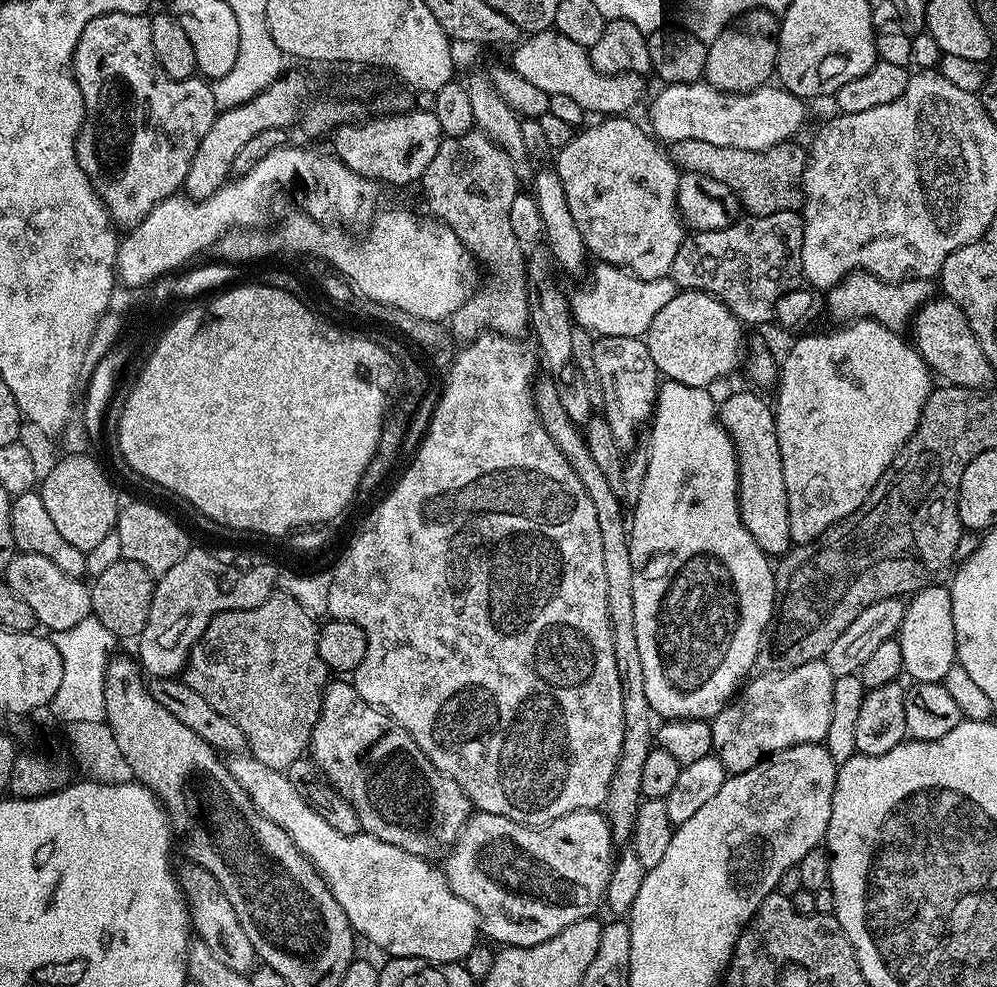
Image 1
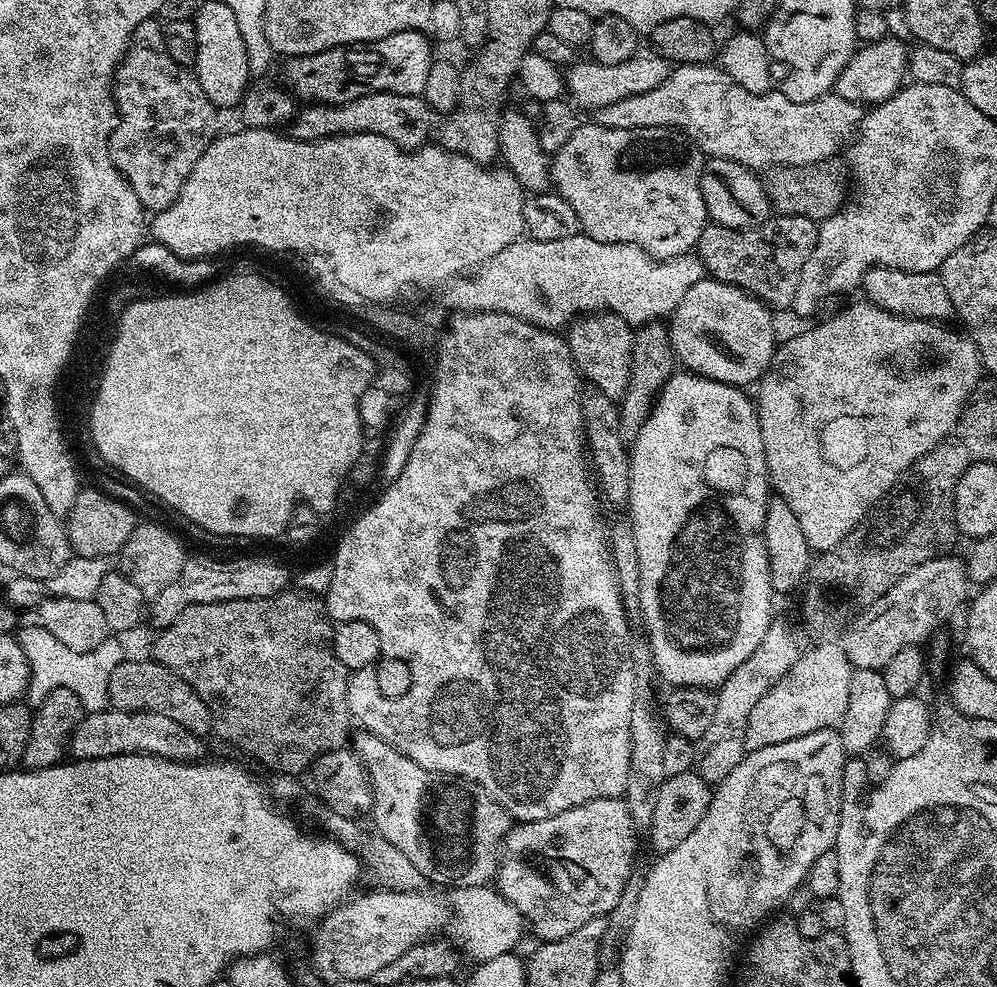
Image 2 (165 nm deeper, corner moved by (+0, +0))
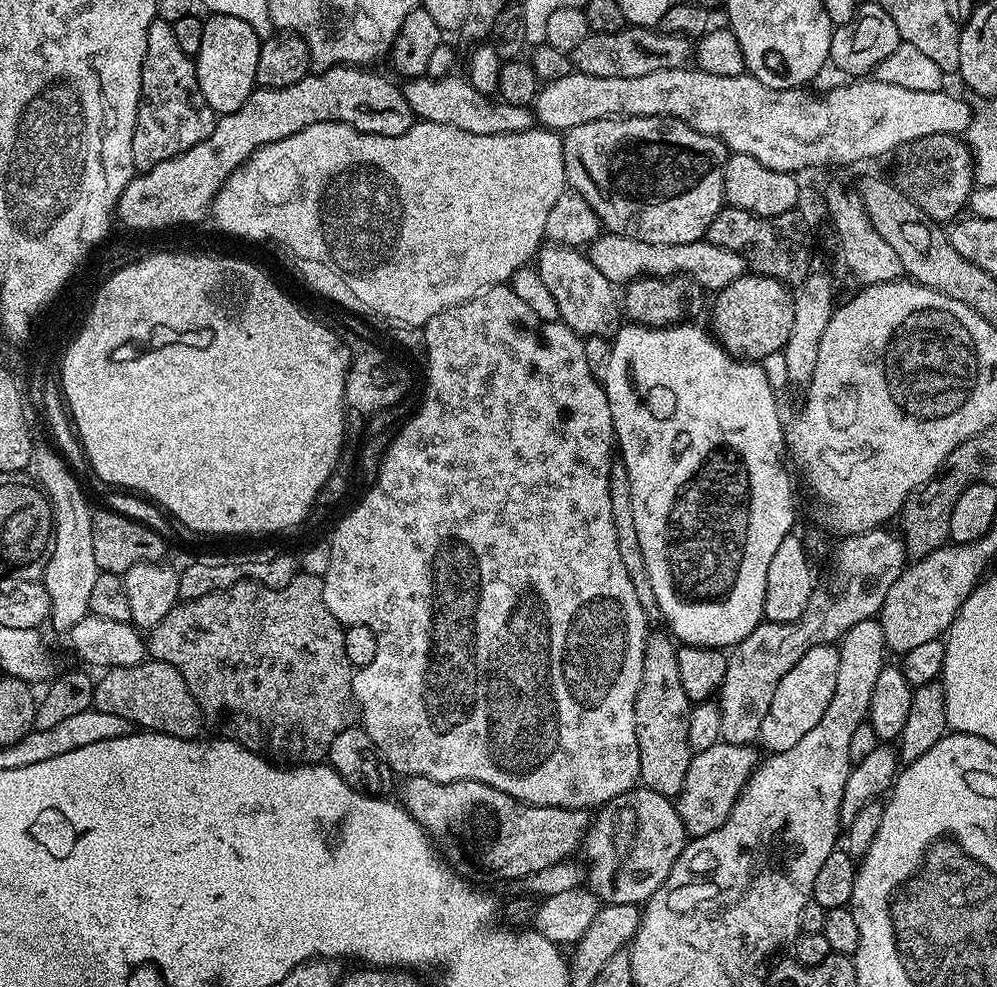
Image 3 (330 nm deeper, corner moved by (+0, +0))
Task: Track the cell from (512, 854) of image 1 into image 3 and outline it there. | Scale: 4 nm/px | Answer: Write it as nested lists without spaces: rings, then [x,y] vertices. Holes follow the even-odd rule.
[[[643,786],[618,794],[595,813],[582,845],[583,859],[590,865],[590,880],[596,883],[596,899],[604,904],[643,905],[666,882],[689,839],[669,797]]]

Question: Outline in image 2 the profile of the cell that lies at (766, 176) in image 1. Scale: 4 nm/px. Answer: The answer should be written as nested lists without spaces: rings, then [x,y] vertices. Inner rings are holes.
[[[840,158],[817,164],[777,164],[767,169],[762,179],[773,209],[781,216],[801,216],[819,222],[833,216],[850,196],[850,169]]]

